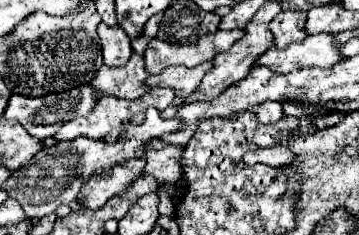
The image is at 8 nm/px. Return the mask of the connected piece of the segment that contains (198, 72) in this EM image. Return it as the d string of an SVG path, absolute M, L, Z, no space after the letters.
M208 60L206 64L198 64L196 68L182 68L182 66L170 66L166 68L166 72L158 74L158 76L150 76L146 80L146 84L150 86L168 86L176 90L176 96L180 102L184 102L190 94L196 92L202 76L212 68L212 60Z

